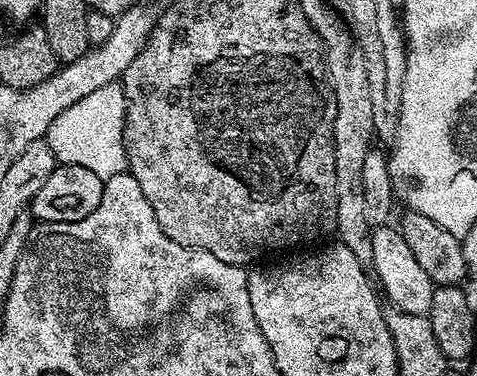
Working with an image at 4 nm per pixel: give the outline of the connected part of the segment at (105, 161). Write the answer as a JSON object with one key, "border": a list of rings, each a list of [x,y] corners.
{"border":[[[120,82],[103,85],[95,93],[87,93],[83,101],[75,101],[71,109],[63,109],[55,121],[51,121],[44,140],[58,164],[70,163],[91,169],[100,179],[106,180],[126,170],[123,125],[125,124],[125,94]]]}

